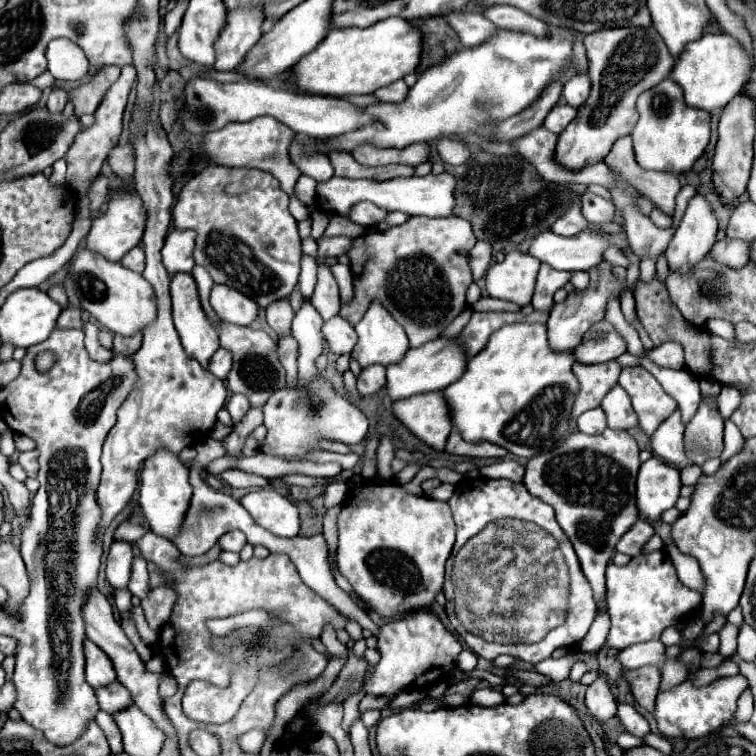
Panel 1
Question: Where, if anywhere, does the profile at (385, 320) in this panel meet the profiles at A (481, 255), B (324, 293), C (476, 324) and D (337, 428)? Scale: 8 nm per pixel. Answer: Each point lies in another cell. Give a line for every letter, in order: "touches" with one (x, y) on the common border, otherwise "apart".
A: apart
B: apart
C: apart
D: apart

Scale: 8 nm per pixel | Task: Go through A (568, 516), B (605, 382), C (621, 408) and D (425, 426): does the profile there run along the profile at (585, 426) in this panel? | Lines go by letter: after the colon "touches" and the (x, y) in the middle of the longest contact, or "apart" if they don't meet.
A: touches (591, 434)
B: touches (586, 410)
C: touches (605, 415)
D: apart

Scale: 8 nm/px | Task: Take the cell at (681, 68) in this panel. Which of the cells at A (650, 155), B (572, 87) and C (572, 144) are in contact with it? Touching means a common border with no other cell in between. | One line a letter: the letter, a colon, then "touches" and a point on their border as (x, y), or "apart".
A: touches (684, 98)
B: apart
C: touches (672, 68)

